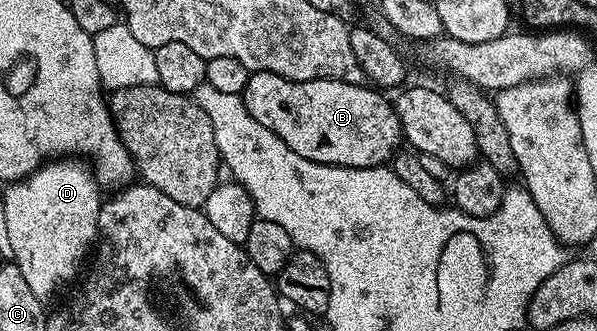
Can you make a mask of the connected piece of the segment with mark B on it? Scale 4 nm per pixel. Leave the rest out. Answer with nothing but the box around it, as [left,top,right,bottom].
[241,70,403,168]

